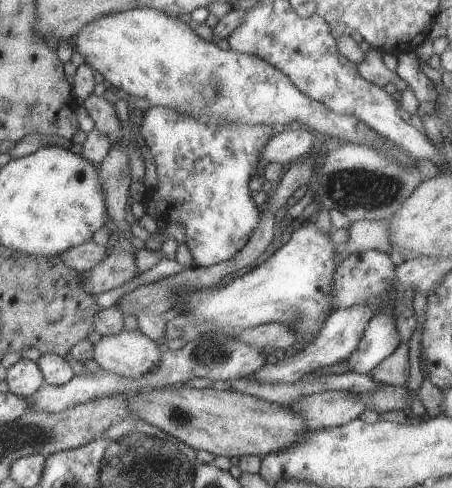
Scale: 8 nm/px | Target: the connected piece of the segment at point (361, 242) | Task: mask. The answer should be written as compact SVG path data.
M360 220L349 227L348 241L335 251L336 268L354 252L378 250L390 257L395 253L395 247L389 238L391 230L388 220Z

